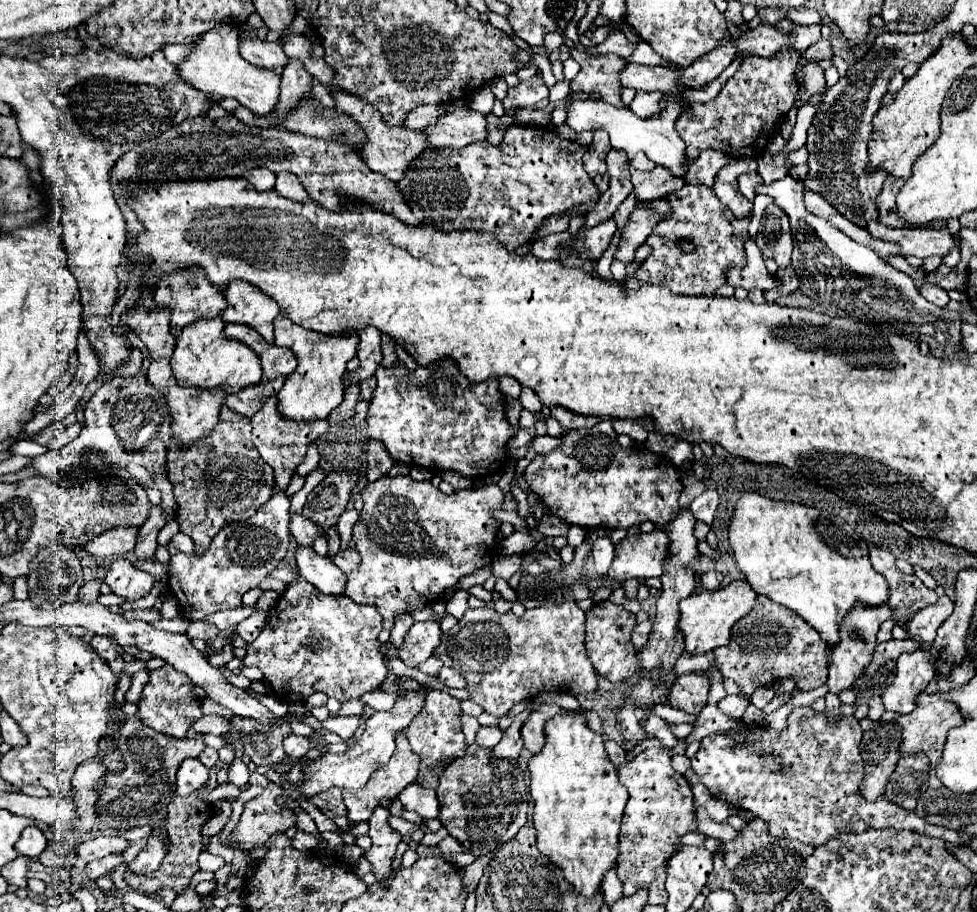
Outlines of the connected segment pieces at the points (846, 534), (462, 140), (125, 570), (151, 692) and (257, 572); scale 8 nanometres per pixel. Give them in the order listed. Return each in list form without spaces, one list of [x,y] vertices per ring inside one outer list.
[[[748,491],[738,499],[728,533],[730,533],[730,547],[736,553],[738,569],[744,573],[750,587],[758,595],[766,595],[772,601],[792,609],[808,625],[812,625],[830,647],[838,645],[840,623],[852,607],[856,607],[858,603],[868,607],[880,607],[888,603],[890,589],[886,579],[880,573],[876,573],[874,567],[870,565],[868,543],[862,541],[854,533],[854,529],[838,515],[798,503],[766,499],[754,491]]]
[[[458,109],[446,113],[434,127],[424,129],[432,147],[464,147],[476,141],[486,141],[486,115],[474,109]]]
[[[116,559],[112,565],[106,567],[106,579],[104,579],[112,593],[122,597],[126,603],[142,599],[150,593],[154,577],[146,571],[136,569],[126,559]]]
[[[170,665],[150,671],[150,679],[144,685],[142,697],[138,701],[138,717],[144,725],[148,725],[150,729],[154,729],[158,733],[164,733],[164,735],[170,735],[176,739],[184,739],[186,731],[192,727],[192,723],[202,717],[200,699],[192,691],[190,677],[186,677],[184,673],[180,673],[176,669],[170,669]]]
[[[274,493],[270,501],[262,505],[262,509],[258,509],[250,519],[224,525],[200,557],[180,551],[172,555],[168,585],[180,603],[184,619],[200,621],[210,613],[240,607],[242,595],[260,585],[260,581],[280,565],[290,545],[288,509],[290,499],[286,493]]]

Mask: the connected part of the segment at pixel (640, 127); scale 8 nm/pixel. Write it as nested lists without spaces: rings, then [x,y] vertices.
[[[670,95],[668,107],[664,107],[660,113],[648,117],[648,119],[640,119],[638,115],[634,115],[628,107],[614,107],[610,103],[604,101],[568,101],[568,119],[566,123],[576,131],[596,131],[596,129],[604,129],[610,135],[610,143],[614,149],[622,149],[626,151],[630,157],[638,151],[646,153],[648,159],[652,159],[656,165],[662,165],[666,169],[670,169],[670,173],[674,177],[686,177],[688,173],[688,155],[686,155],[686,143],[678,137],[678,131],[674,129],[674,123],[678,121],[678,117],[682,115],[682,97],[680,95]]]

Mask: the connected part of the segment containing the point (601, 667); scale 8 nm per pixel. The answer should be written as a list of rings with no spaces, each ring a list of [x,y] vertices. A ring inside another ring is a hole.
[[[612,601],[596,603],[586,613],[586,655],[592,661],[594,669],[608,677],[612,683],[626,681],[636,673],[636,661],[634,661],[634,645],[630,641],[630,633],[636,625],[636,619],[632,613],[628,613],[624,607],[614,605]]]

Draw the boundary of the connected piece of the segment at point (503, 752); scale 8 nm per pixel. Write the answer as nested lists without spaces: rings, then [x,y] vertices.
[[[526,709],[526,711],[522,711],[520,715],[514,717],[512,725],[504,731],[502,741],[492,749],[492,757],[494,757],[494,761],[498,761],[498,759],[508,759],[510,765],[516,763],[516,759],[518,759],[518,755],[520,755],[520,751],[522,751],[520,727],[522,727],[522,723],[526,721],[526,715],[530,715],[530,713],[532,713],[532,709]]]

